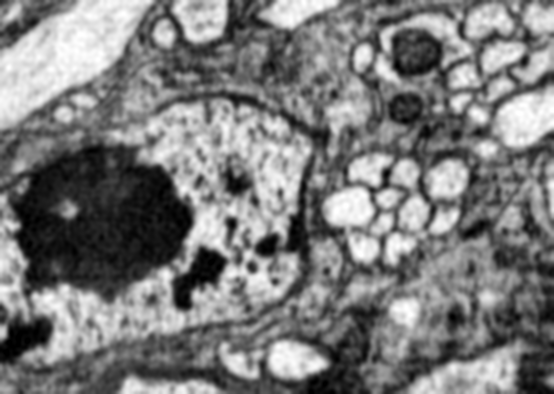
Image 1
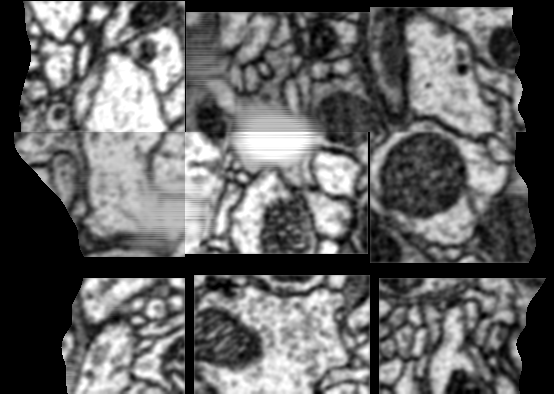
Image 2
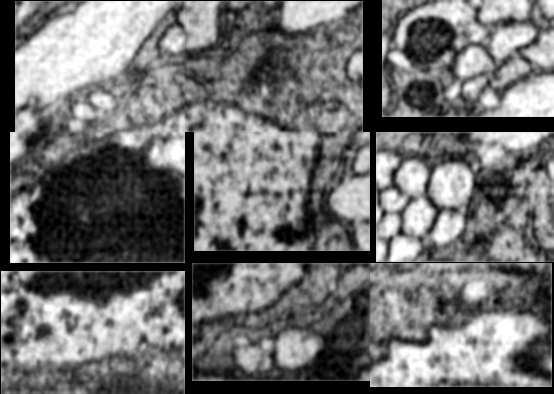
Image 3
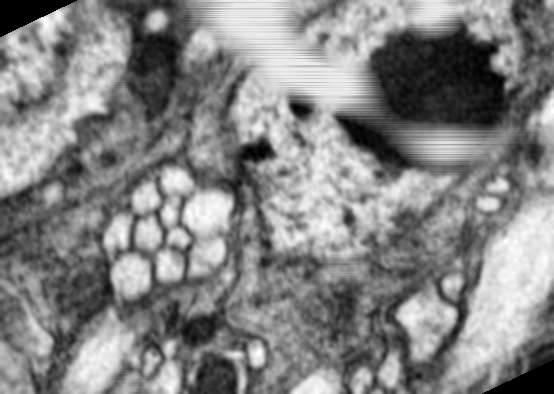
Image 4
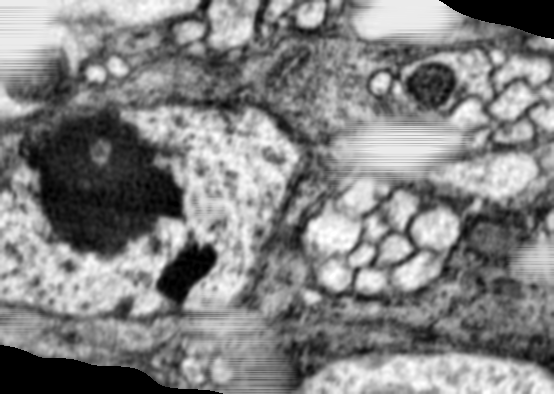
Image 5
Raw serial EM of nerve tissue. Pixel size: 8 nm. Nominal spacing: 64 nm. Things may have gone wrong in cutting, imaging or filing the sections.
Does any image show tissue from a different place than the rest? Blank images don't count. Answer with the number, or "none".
2

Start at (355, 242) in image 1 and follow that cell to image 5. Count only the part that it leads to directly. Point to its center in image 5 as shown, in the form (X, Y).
(331, 276)

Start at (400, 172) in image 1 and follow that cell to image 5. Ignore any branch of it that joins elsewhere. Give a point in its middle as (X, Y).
(401, 207)

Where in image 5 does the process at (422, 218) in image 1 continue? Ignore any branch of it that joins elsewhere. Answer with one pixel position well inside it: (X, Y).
(393, 248)

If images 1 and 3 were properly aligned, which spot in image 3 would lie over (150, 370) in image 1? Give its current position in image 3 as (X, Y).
(152, 381)

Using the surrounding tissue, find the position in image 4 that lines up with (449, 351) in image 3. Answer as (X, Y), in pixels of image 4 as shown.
(49, 126)

